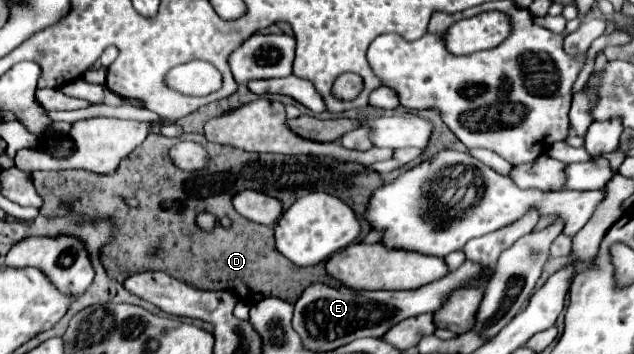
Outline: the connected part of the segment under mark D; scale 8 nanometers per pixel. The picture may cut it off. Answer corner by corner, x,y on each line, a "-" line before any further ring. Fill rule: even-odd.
148,135
146,141
128,157
120,163
118,171
110,173
110,175
98,175
98,173
90,173
90,171
44,171
44,173
34,173
34,183
36,189
40,193
40,197
44,199
44,205
40,207
42,215
66,215
68,213
68,203
74,207
74,211
82,213
82,215
114,215
116,217
116,237
112,243
108,243
104,247
102,253
102,263
108,271
108,275
112,279
118,279
120,283
124,283
128,277
142,273
142,271
154,271
154,269
162,269
178,279
184,279
188,283
194,283
200,289
232,289
234,293
238,293
240,301
252,305
258,303
260,299
268,297
268,295
276,295
288,303
296,303
300,293
304,291
304,287
308,287
310,283
316,281
324,281
324,283
336,283
340,285
340,281
332,279
326,273
324,265
316,265
316,267
296,267
294,263
290,263
286,257
282,257
276,247
274,247
274,227
264,227
258,223
248,221
242,215
236,215
236,209
232,205
232,197
244,189
254,189
260,193
266,193
270,197
276,197
282,201
284,209
288,209
296,199
312,193
312,191
324,191
330,193
338,199
342,199
344,203
348,203
358,215
360,219
364,217
364,211
368,207
370,195
384,185
384,179
378,171
364,167
360,163
342,163
330,157
314,157
314,155
274,155
274,153
246,153
240,151
232,145
216,145
216,143
208,143
202,135
182,135
180,139
168,139
164,135
-
176,141
196,141
202,143
204,149
210,155
210,163
208,167
200,169
200,171
184,171
178,169
172,159
168,157
170,147
-
130,197
136,197
140,201
138,207
130,207
126,201
-
166,201
178,201
182,203
180,209
166,209
164,203
-
202,211
210,211
216,215
218,223
214,227
214,231
202,231
196,225
196,215
-
154,245
162,245
164,253
154,257
148,253
150,247

